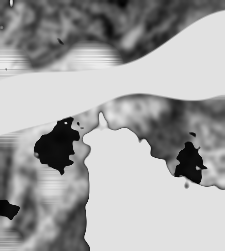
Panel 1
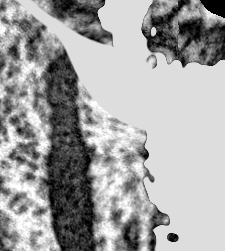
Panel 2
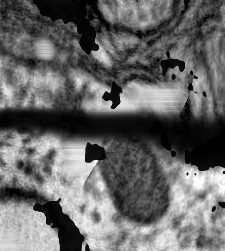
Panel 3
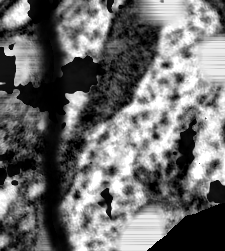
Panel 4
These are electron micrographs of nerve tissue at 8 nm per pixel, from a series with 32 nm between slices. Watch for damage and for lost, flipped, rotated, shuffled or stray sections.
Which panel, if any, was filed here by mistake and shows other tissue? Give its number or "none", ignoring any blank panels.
none

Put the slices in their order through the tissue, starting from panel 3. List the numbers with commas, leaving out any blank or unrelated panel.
3, 1, 2, 4

